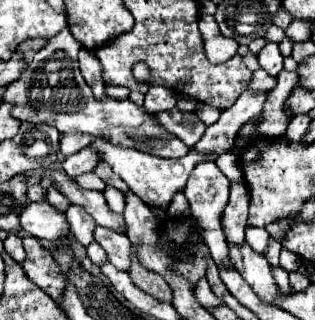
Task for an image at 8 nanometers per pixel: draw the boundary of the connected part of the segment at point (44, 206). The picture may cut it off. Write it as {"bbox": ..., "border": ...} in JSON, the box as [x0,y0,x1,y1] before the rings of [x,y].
{"bbox":[19,201,69,243],"border":[[[47,201],[29,203],[19,215],[19,219],[21,219],[23,229],[37,239],[45,239],[51,243],[61,239],[65,243],[69,235],[69,223],[65,215],[57,211],[55,207],[51,207]]]}

